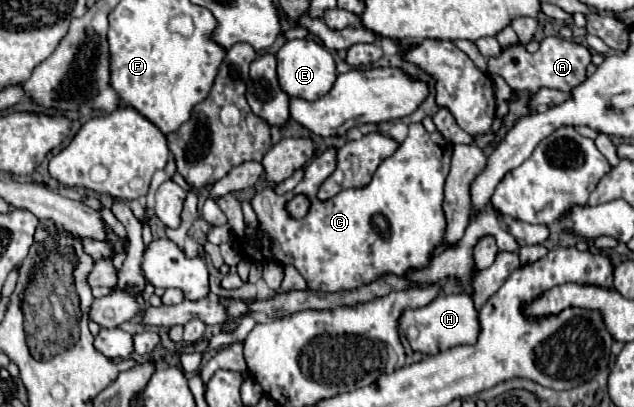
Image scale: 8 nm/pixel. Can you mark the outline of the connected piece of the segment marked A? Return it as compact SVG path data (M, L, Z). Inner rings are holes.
M559 36L545 38L541 42L541 48L537 52L527 52L523 44L507 46L501 50L499 56L487 58L487 70L489 74L499 74L513 90L525 90L529 94L535 94L539 88L557 88L557 90L573 90L585 80L585 68L591 62L589 48L563 40Z

